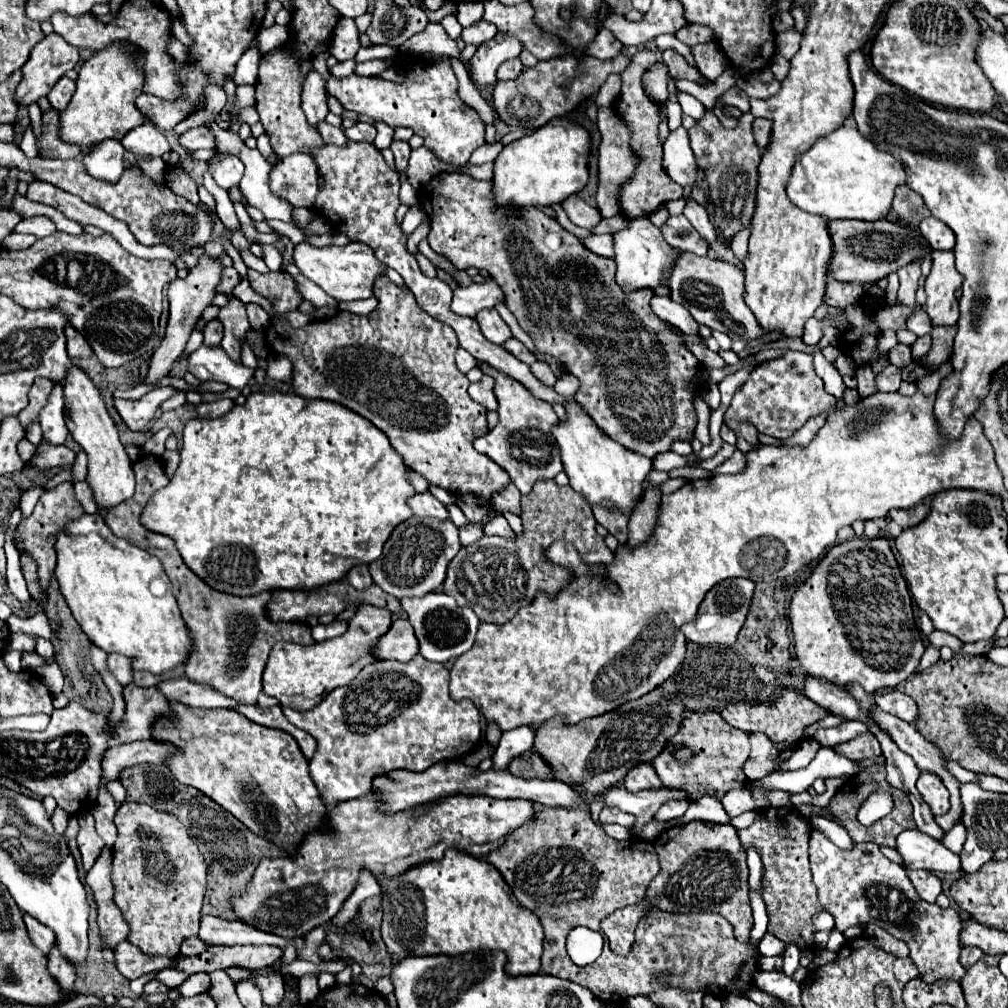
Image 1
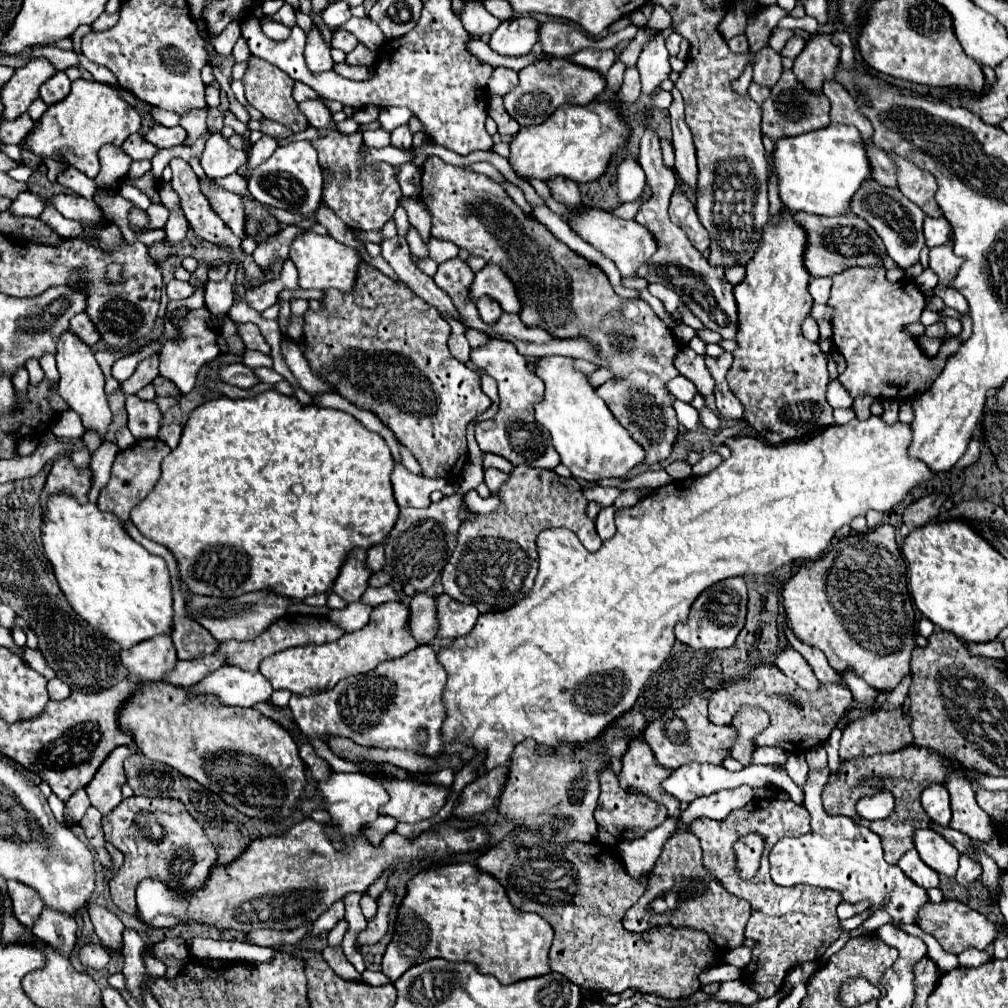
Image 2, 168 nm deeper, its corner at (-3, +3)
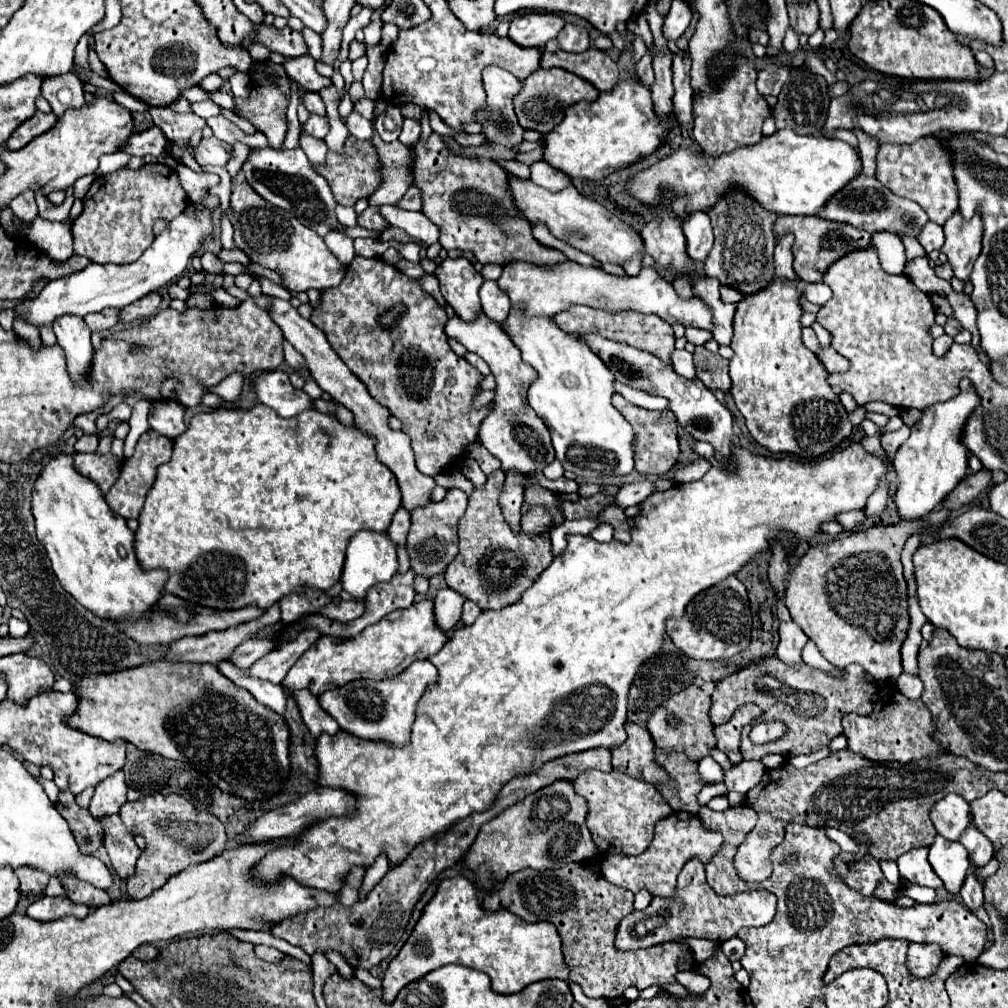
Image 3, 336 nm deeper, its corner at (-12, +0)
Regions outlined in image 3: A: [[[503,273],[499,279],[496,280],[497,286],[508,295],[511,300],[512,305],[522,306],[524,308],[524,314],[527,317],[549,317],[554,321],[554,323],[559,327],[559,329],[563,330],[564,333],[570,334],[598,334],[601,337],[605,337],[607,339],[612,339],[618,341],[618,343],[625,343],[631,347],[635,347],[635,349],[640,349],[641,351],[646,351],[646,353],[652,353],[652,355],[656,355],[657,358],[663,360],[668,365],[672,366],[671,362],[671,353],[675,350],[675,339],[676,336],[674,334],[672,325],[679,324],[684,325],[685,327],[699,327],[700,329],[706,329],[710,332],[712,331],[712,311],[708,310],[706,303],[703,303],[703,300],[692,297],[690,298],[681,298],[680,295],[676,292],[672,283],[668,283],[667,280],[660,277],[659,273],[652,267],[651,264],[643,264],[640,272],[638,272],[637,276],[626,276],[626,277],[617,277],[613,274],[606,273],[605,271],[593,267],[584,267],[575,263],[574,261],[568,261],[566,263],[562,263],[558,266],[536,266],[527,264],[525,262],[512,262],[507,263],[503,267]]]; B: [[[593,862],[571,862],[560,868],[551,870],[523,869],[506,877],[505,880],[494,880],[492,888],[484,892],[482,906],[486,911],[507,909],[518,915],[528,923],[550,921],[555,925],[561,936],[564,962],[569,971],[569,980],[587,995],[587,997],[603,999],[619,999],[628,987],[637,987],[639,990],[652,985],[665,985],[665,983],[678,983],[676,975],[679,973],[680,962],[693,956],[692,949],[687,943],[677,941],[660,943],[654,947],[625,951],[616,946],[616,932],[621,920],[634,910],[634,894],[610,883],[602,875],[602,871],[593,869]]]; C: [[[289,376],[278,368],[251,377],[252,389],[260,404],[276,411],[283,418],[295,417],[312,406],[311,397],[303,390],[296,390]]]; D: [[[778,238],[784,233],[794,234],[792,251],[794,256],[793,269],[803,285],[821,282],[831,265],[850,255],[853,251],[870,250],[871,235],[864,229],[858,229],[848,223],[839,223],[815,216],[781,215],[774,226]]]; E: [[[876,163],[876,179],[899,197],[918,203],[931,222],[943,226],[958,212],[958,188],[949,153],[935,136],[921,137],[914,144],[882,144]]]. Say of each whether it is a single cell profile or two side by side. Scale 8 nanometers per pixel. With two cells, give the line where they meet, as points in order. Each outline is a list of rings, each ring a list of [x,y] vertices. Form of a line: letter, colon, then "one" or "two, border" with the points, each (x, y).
A: two, border (550, 318), (557, 312), (579, 303), (611, 311), (632, 309), (659, 314), (671, 326)
B: one
C: one
D: one
E: one

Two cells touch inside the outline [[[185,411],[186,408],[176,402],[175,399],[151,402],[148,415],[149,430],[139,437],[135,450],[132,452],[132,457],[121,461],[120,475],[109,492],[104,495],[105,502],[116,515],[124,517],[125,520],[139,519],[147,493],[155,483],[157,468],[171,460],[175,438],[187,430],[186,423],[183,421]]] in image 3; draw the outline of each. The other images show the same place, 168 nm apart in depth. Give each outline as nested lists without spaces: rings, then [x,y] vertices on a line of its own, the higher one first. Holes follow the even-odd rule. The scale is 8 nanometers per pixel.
[[[162,399],[151,402],[148,415],[149,430],[156,431],[156,434],[164,435],[171,440],[182,435],[187,426],[184,423],[186,408],[176,400]]]
[[[147,430],[141,434],[135,450],[132,452],[132,457],[121,461],[120,475],[115,484],[109,489],[109,492],[104,495],[105,502],[116,515],[124,517],[125,520],[139,519],[147,493],[155,483],[157,468],[171,460],[173,445],[174,440],[156,434],[156,431]]]

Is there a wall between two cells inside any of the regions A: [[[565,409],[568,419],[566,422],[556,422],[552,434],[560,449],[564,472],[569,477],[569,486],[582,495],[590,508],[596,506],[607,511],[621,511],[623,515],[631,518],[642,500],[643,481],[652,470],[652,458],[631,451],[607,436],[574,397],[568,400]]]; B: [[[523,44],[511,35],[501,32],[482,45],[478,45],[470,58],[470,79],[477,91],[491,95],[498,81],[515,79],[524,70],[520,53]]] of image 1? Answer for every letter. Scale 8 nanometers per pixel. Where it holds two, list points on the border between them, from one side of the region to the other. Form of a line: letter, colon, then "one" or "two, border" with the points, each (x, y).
A: one
B: two, border (519, 58), (508, 58), (496, 69), (496, 78), (498, 80)

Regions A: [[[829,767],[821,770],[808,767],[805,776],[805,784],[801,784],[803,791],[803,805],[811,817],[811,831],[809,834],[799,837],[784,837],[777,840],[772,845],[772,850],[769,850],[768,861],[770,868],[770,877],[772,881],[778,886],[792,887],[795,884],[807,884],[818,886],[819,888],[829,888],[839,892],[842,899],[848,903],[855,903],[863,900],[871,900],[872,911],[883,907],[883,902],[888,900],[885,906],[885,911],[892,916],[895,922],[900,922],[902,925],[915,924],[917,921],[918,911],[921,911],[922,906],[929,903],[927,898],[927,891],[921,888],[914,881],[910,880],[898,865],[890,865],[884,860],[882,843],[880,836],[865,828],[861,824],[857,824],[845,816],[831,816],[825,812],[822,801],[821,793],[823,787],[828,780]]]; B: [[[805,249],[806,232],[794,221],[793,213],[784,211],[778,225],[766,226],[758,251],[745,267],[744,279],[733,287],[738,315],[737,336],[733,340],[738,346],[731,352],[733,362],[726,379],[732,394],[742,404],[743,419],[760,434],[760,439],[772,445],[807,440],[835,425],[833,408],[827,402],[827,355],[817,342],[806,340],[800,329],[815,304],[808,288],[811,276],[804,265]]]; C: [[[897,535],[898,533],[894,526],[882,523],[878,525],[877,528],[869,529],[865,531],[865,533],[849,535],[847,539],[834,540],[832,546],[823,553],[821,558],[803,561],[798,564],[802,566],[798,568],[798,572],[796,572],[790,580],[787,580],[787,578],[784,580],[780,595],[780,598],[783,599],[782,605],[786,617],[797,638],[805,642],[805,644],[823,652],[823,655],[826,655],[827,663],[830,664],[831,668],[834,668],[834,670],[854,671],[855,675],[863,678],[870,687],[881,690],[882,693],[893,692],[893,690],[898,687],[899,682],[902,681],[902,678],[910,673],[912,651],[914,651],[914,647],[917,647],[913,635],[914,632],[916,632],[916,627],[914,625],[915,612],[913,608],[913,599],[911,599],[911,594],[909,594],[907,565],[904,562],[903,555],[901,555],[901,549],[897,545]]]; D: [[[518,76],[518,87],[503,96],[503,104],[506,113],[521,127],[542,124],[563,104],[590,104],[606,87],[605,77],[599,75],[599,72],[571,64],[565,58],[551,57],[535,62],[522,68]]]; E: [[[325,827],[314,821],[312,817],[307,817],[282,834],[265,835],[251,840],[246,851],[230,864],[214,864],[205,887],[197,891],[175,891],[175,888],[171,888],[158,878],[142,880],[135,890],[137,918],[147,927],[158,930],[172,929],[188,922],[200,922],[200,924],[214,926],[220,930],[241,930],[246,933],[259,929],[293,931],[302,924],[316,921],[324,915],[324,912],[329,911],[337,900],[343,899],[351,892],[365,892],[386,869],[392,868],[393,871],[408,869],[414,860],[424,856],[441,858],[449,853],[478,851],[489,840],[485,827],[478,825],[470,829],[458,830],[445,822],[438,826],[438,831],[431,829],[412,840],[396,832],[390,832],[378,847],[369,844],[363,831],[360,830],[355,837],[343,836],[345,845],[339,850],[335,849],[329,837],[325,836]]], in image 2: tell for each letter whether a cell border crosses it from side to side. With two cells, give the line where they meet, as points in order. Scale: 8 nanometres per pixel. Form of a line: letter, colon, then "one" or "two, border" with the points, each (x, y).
A: one
B: one
C: one
D: one
E: one

